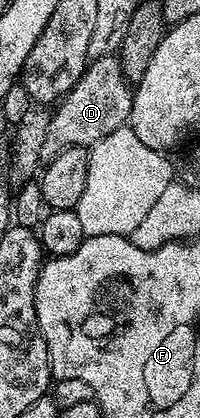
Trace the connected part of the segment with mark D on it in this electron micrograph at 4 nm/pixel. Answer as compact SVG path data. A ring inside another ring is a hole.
M115 55L92 60L78 82L51 109L46 139L42 142L41 161L53 160L59 152L73 146L91 146L106 134L125 127L132 115L133 85L128 83L119 59Z

